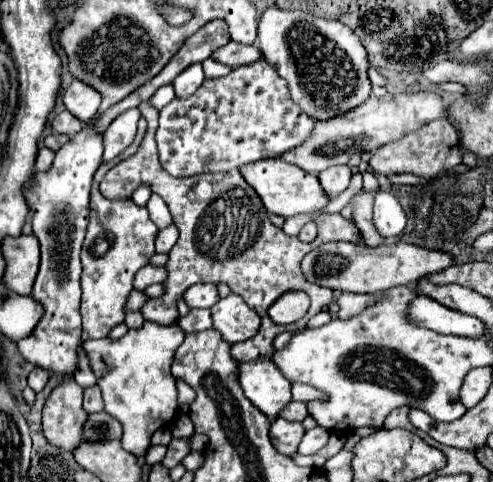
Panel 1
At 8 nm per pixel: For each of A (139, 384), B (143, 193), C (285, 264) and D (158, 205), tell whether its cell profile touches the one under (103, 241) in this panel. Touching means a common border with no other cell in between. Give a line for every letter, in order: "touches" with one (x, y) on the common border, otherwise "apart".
A: touches (94, 338)
B: touches (136, 203)
C: touches (121, 161)
D: touches (151, 218)

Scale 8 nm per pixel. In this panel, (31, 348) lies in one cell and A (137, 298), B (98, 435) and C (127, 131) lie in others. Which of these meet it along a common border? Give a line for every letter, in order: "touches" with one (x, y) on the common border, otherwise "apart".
A: apart
B: apart
C: touches (102, 147)

